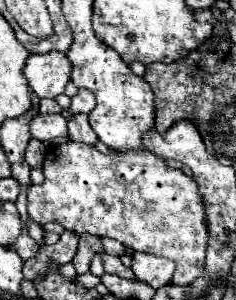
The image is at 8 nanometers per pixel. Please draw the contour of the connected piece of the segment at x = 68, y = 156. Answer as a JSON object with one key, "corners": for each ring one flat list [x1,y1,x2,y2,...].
{"corners":[[68,140,62,146,50,148,48,154,46,154,42,172,44,172,46,180,40,186,32,186,28,190,28,216,34,222,38,222,38,224,58,222,64,228,68,228,72,232,78,232,78,234,88,232,88,234,94,234,94,236,108,236,108,238,114,238,114,240,118,240,118,242,122,242,122,244,126,244,126,246,130,246,134,250,148,252,148,254,154,254,154,256,170,258,170,260,176,262,176,272,174,272,174,278,172,278,174,284,190,284,190,282,194,282,196,278,202,276,202,272,204,272,204,256,206,256,206,248,208,248,208,228,206,228,208,222,206,222,206,216,204,216,204,200,200,200,200,188,198,188,198,184,196,184,196,180,192,176,186,176,182,170,168,168,164,160,160,160,158,156,154,156,146,148,136,150,136,152,110,152,110,154,102,154,94,146,84,146,84,144,74,142,74,140]]}

